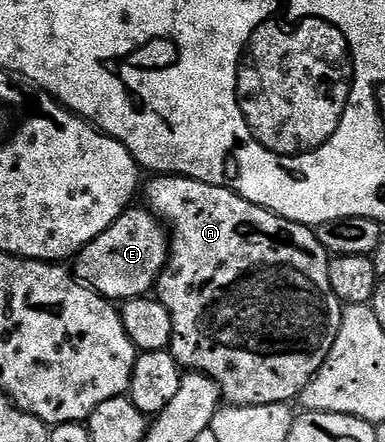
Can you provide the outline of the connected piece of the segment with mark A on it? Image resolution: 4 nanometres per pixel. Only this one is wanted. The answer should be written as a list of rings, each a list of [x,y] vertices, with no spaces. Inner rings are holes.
[[[158,174],[151,180],[154,181],[146,188],[145,203],[159,220],[168,224],[170,220],[172,229],[170,259],[156,285],[157,300],[170,311],[172,338],[167,351],[139,355],[132,370],[128,399],[147,417],[157,417],[180,391],[186,369],[204,372],[215,380],[227,405],[248,407],[297,401],[320,366],[324,366],[324,358],[328,358],[328,350],[336,342],[344,307],[332,290],[332,282],[328,282],[332,257],[319,242],[317,231],[248,202],[231,188],[173,174]],[[178,364],[183,364],[183,369],[178,369]]]

